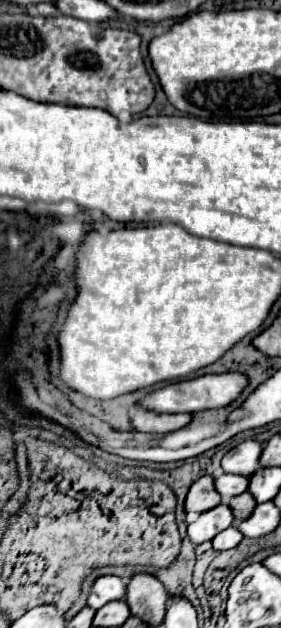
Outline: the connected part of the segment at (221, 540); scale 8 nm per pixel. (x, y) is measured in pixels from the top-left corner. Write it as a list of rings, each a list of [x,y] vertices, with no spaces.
[[[229,526],[229,528],[225,528],[223,532],[219,532],[219,534],[213,538],[213,548],[215,548],[217,552],[231,550],[231,548],[235,548],[241,540],[243,540],[243,534],[241,534],[235,526]]]

